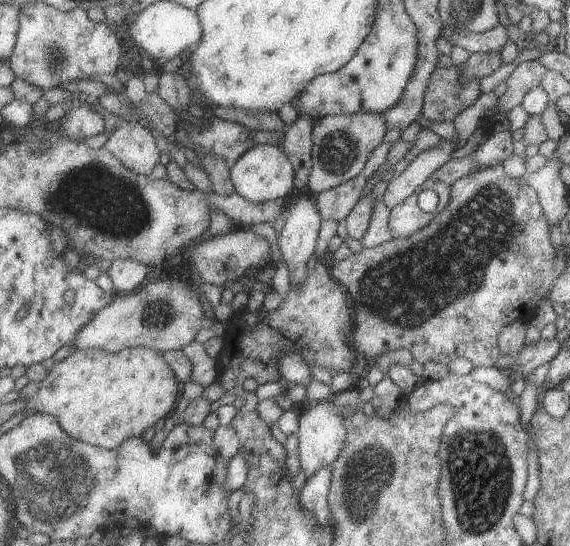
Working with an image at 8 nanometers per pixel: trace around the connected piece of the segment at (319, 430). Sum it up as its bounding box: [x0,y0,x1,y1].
[299,401,347,480]

